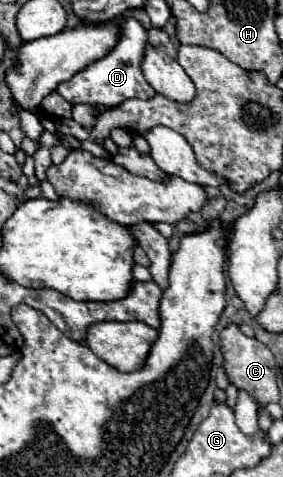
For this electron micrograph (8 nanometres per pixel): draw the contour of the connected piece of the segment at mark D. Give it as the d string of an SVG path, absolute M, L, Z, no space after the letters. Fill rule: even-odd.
M124 18L120 24L120 36L118 44L110 50L106 58L96 60L94 64L86 66L78 74L74 74L68 82L62 82L58 86L58 92L64 96L64 92L72 92L72 104L80 102L124 102L128 98L152 98L156 92L154 88L144 80L140 62L144 54L144 42L146 42L146 30L136 18Z

